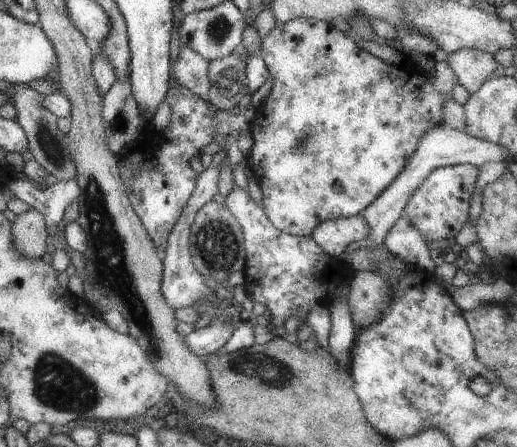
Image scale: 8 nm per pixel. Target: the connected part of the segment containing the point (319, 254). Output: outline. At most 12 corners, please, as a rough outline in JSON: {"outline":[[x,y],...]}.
{"outline":[[247,189],[222,201],[240,223],[246,296],[280,330],[328,308],[350,266],[310,235],[277,230]]}

